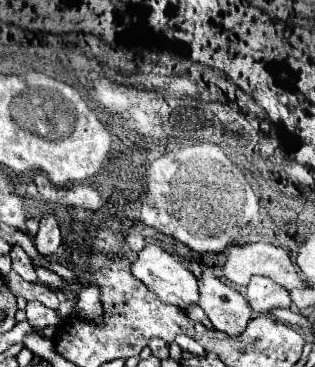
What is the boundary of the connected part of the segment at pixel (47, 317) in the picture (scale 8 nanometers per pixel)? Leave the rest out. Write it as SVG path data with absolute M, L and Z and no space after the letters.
M27 302L25 314L27 314L27 322L35 330L47 328L47 326L57 326L59 324L59 316L53 310L49 310L47 306L39 304L39 302Z

